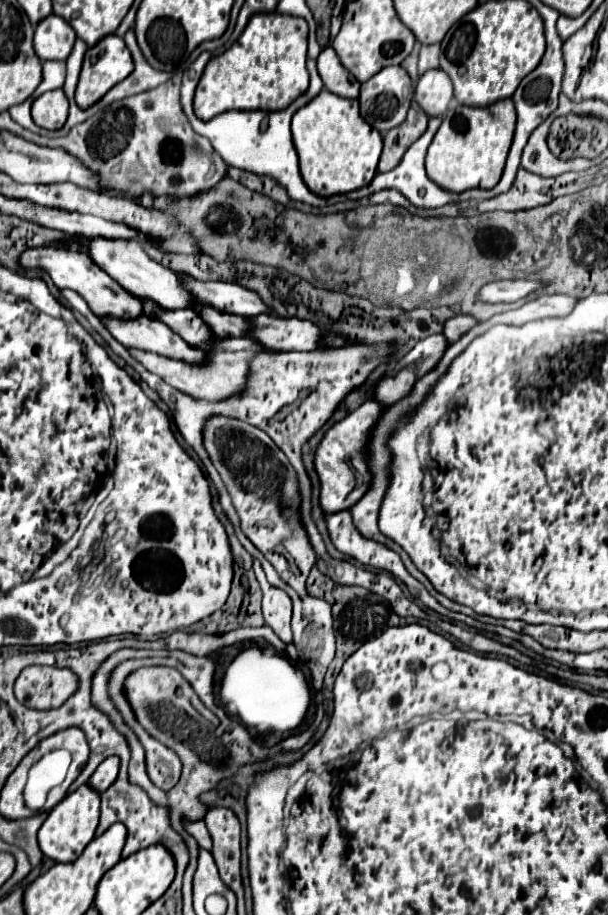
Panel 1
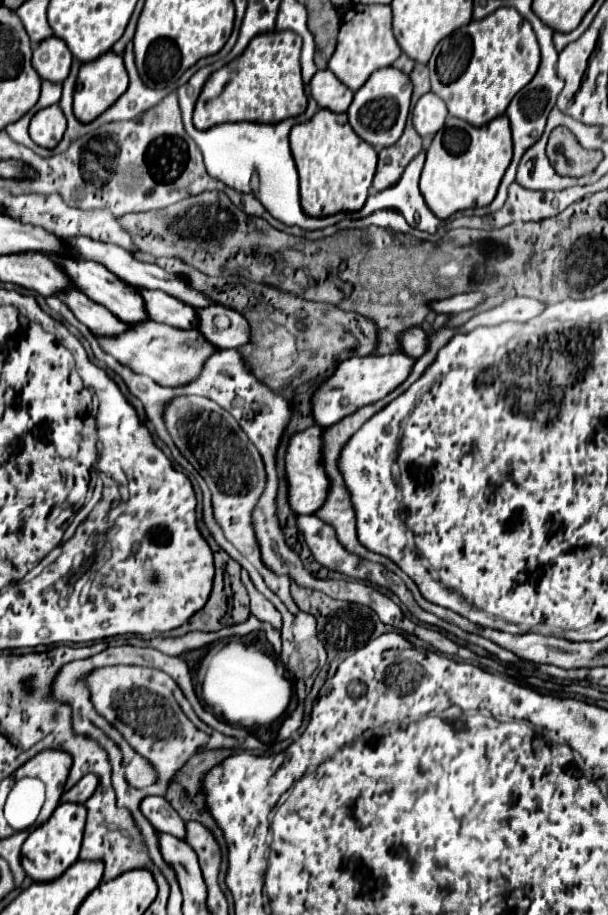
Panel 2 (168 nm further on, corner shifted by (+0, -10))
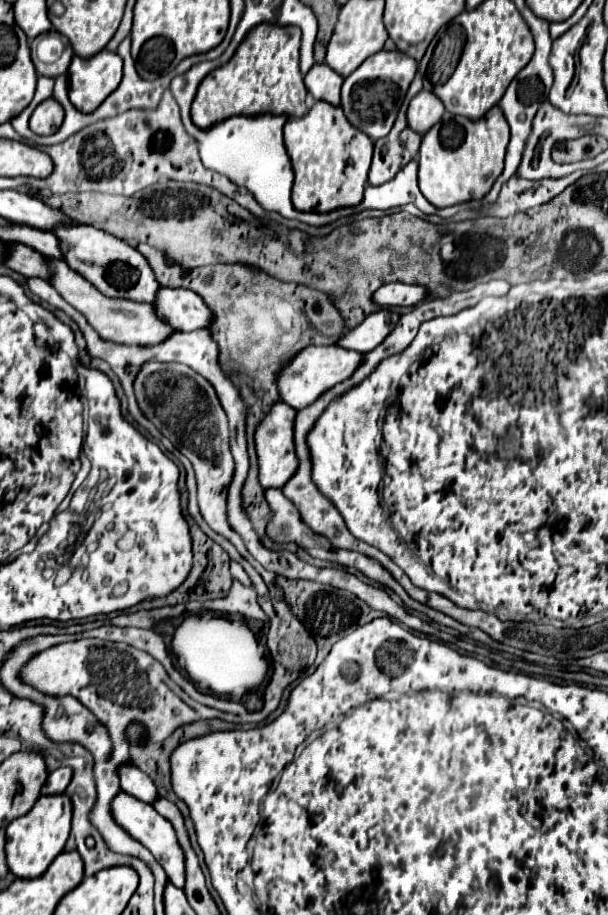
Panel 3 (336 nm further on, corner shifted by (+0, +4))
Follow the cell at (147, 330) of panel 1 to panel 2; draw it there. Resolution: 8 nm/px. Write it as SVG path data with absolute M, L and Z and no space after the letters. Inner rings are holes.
M65 291L65 295L57 295L71 311L77 315L81 323L85 323L95 335L117 335L125 331L125 323L121 323L117 317L111 315L105 307L99 303L93 303L87 295L81 291Z

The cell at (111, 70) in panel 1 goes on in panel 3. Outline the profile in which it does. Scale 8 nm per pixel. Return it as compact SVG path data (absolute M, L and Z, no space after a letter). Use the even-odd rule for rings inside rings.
M101 53L81 59L73 57L69 67L69 99L81 113L93 113L121 83L123 61L117 53Z

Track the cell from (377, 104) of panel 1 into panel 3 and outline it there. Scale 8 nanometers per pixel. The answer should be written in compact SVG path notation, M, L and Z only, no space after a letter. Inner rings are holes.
M379 51L361 63L359 69L355 69L343 83L341 89L341 107L347 115L347 119L367 133L373 141L385 137L399 113L399 107L405 99L405 93L409 89L409 83L413 81L417 71L417 61L407 57L401 51Z

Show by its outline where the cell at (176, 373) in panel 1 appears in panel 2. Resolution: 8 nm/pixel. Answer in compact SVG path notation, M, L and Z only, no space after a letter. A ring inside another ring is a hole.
M145 319L145 323L129 323L125 333L121 335L97 337L97 343L105 347L105 351L109 351L109 355L113 355L119 363L151 377L155 383L165 387L175 387L193 381L201 373L205 359L215 353L215 347L207 343L197 329L175 329L151 319Z

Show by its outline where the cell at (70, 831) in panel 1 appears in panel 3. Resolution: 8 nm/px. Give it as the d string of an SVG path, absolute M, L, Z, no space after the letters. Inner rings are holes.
M43 795L41 801L17 821L7 825L7 861L9 871L15 873L19 879L33 879L43 875L47 867L55 861L59 853L63 853L65 843L71 833L71 817L73 817L73 803L67 795Z

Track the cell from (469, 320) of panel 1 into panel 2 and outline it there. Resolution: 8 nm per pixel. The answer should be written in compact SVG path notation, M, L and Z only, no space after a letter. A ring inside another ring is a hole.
M409 327L401 335L401 351L413 355L413 359L421 357L421 353L425 351L425 345L427 345L427 343L421 343L421 337L423 337L423 341L427 341L427 333L421 327Z

